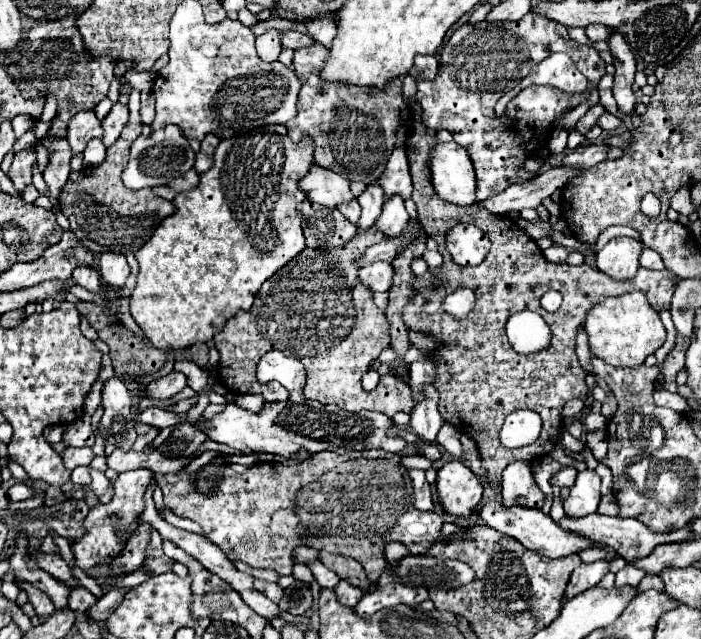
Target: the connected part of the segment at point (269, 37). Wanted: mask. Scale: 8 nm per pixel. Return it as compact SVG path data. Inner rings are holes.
M268 30L262 36L258 36L256 38L258 56L266 62L274 62L282 52L282 40L280 38L282 38L280 30Z

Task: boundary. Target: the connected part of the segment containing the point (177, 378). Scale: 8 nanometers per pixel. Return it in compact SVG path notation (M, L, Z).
M172 370L170 374L152 380L146 388L150 390L150 398L164 400L164 398L172 398L174 394L178 394L184 386L186 386L186 376L182 372Z

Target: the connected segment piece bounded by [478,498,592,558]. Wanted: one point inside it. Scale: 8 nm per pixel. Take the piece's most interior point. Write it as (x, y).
(538, 532)

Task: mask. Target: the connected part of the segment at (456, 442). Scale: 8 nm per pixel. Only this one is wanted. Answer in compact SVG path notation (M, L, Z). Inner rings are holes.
M444 424L444 426L440 428L436 442L438 442L448 454L452 454L454 458L460 458L462 452L464 452L464 446L462 446L462 442L460 442L460 432L458 432L452 424Z

